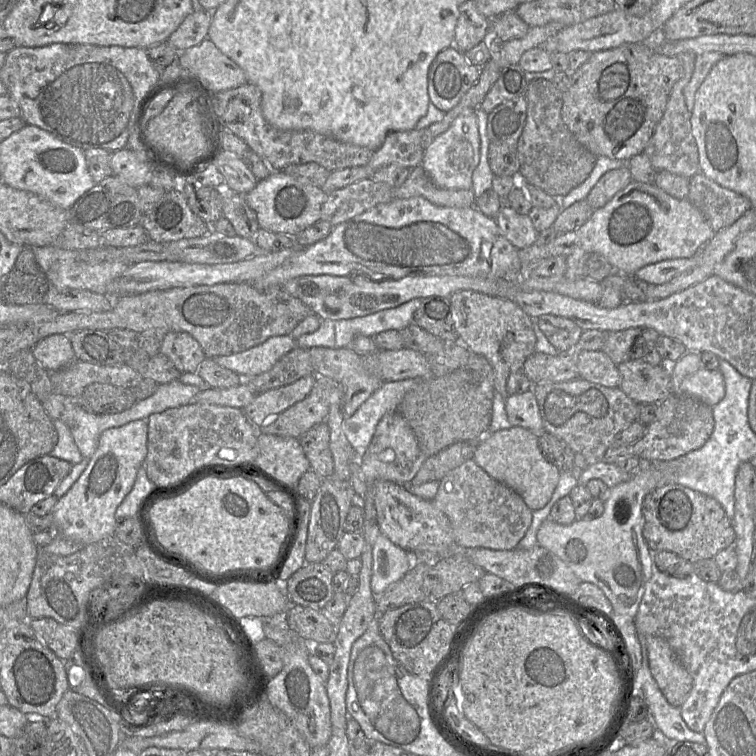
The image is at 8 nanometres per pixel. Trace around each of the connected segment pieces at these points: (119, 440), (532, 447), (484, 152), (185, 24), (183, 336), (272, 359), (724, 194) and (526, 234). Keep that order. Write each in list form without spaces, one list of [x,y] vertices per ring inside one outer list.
[[[147,419],[131,421],[105,430],[88,465],[70,490],[58,499],[51,510],[54,529],[79,544],[89,545],[113,536],[115,511],[131,491],[139,468],[147,454]]]
[[[522,427],[487,433],[478,443],[472,459],[493,479],[519,494],[532,510],[543,508],[551,499],[561,471],[541,451],[537,433]]]
[[[480,108],[475,109],[480,136],[480,160],[472,174],[472,189],[476,198],[485,191],[492,189],[494,173],[489,166],[489,138],[487,134],[488,113]]]
[[[193,11],[185,17],[178,28],[167,39],[178,54],[200,44],[207,38],[213,11]]]
[[[168,332],[163,338],[160,353],[166,356],[181,373],[196,373],[206,358],[196,339],[186,332]]]
[[[290,335],[274,336],[243,352],[212,359],[242,379],[248,379],[269,371],[285,354],[296,348],[296,340]]]
[[[702,173],[690,179],[689,201],[706,217],[714,232],[728,227],[752,208],[751,201]]]
[[[503,204],[495,217],[496,223],[507,240],[517,249],[533,245],[538,237],[528,215],[521,215],[509,205]]]

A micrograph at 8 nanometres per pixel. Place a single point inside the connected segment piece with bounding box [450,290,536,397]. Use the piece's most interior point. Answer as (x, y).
(496, 328)

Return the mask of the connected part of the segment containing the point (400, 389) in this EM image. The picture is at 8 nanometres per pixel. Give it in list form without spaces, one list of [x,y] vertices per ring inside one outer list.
[[[422,379],[383,382],[355,413],[341,424],[344,436],[352,446],[357,458],[366,452],[376,426],[383,416],[396,411],[399,403],[409,391],[416,388]]]

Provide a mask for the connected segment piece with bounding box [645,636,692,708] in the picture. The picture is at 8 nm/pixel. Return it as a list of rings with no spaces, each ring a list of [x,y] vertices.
[[[645,637],[651,674],[669,704],[680,708],[691,691],[692,678],[665,639]]]

